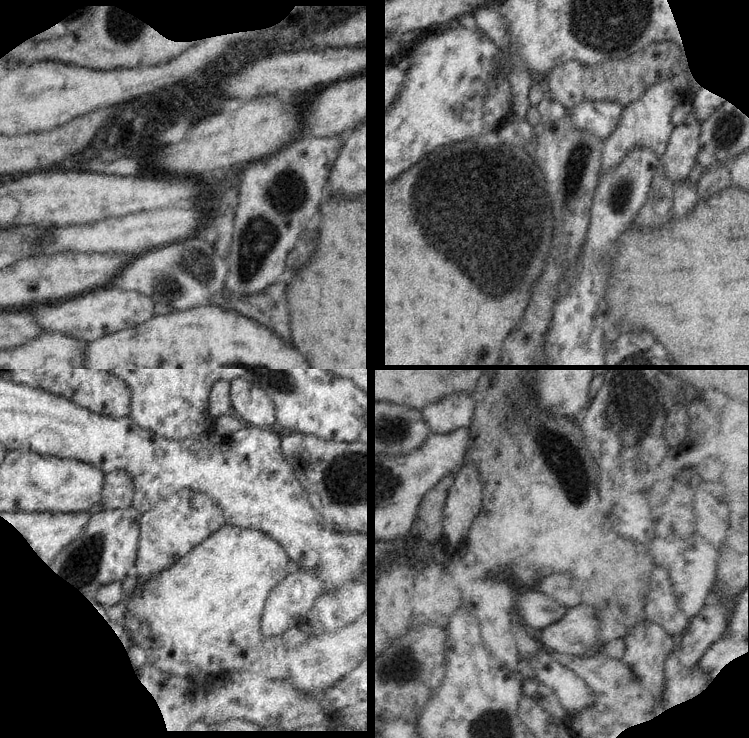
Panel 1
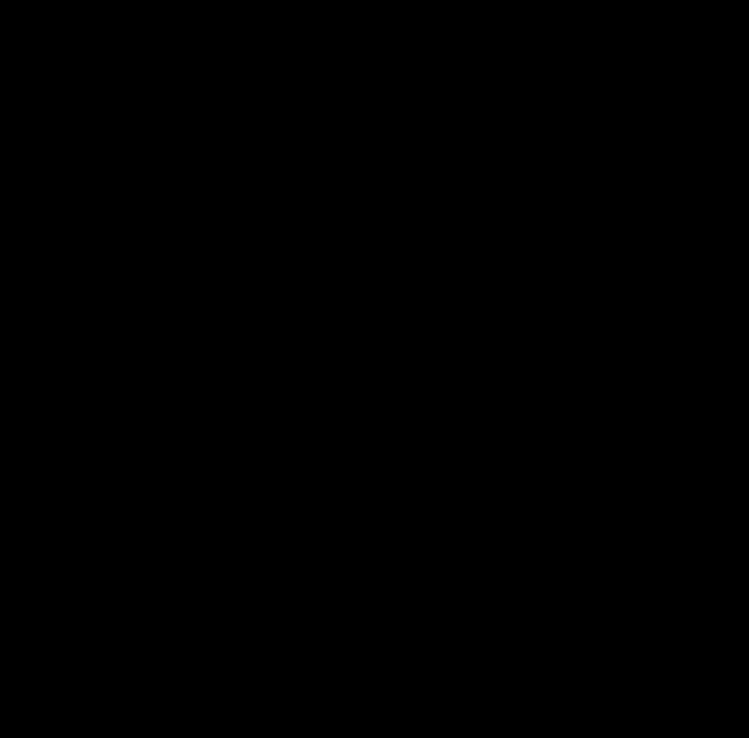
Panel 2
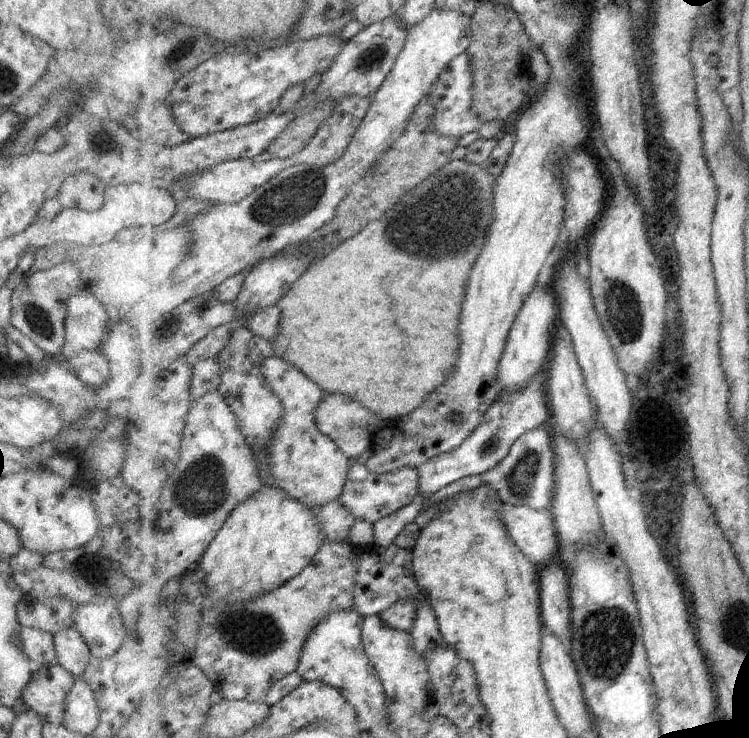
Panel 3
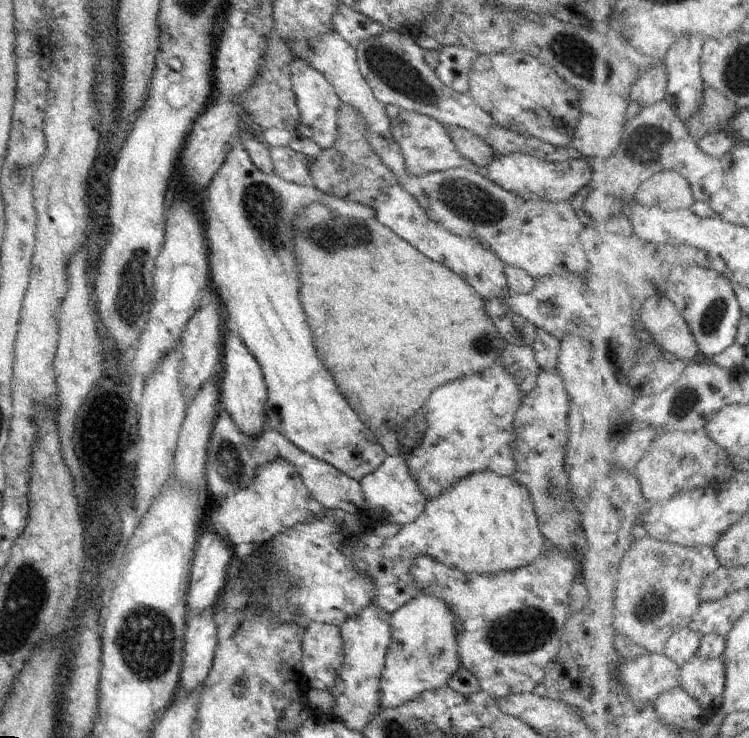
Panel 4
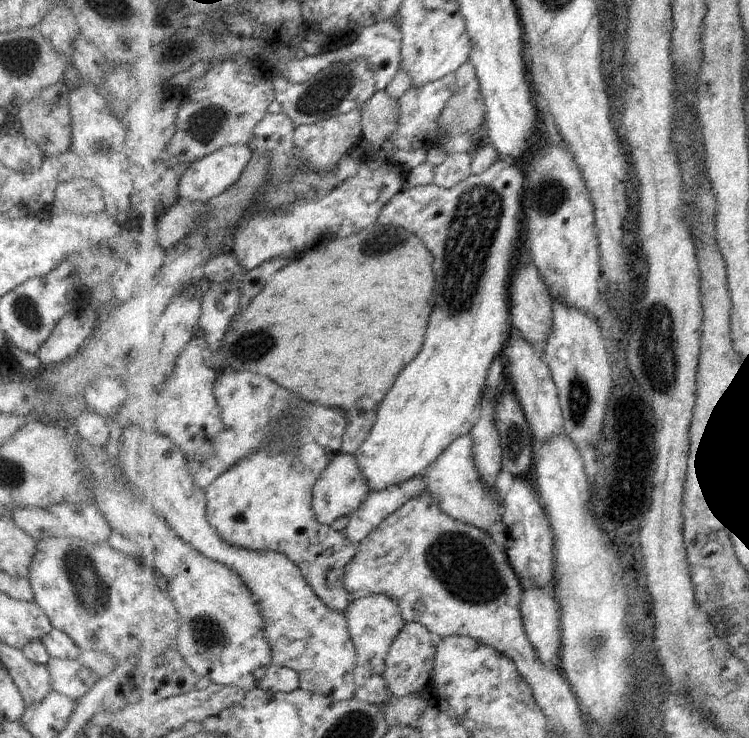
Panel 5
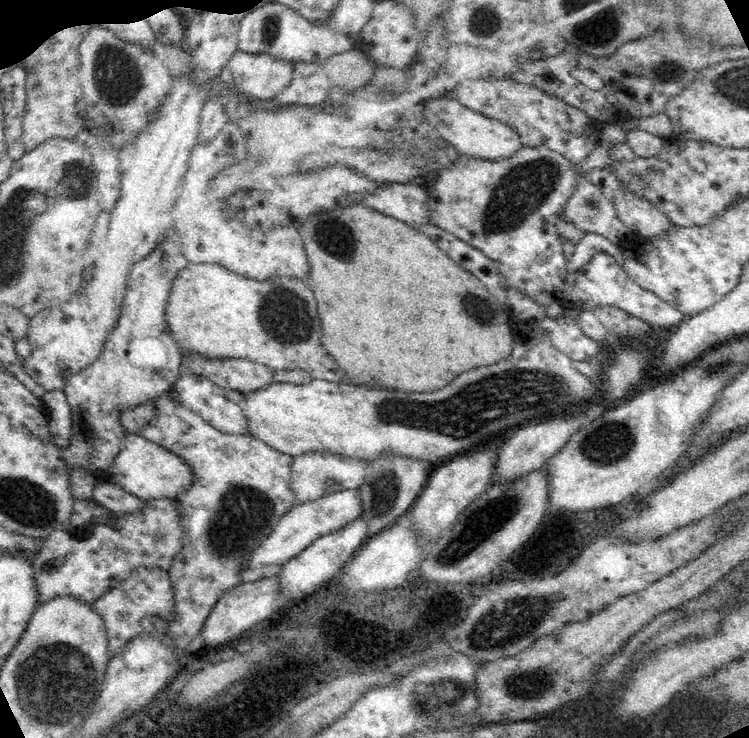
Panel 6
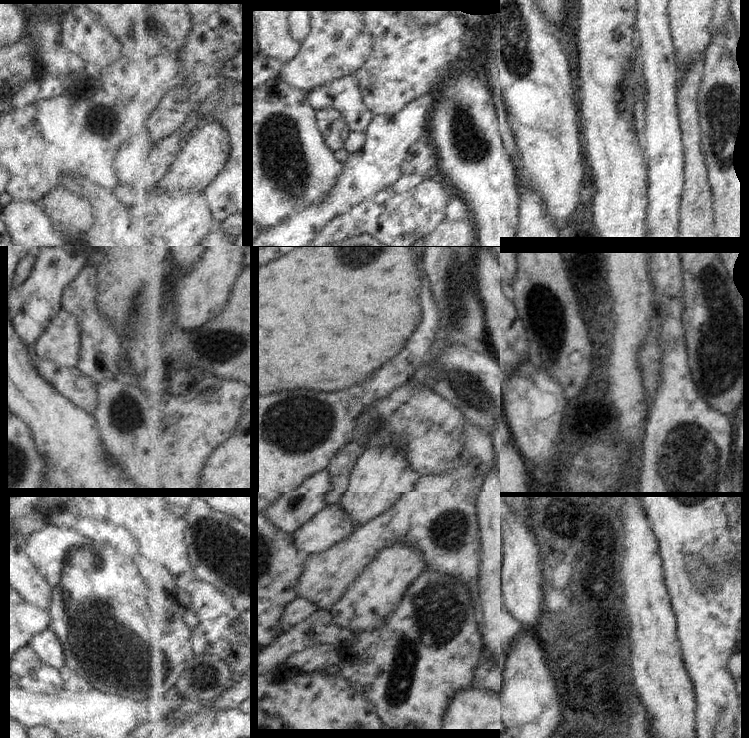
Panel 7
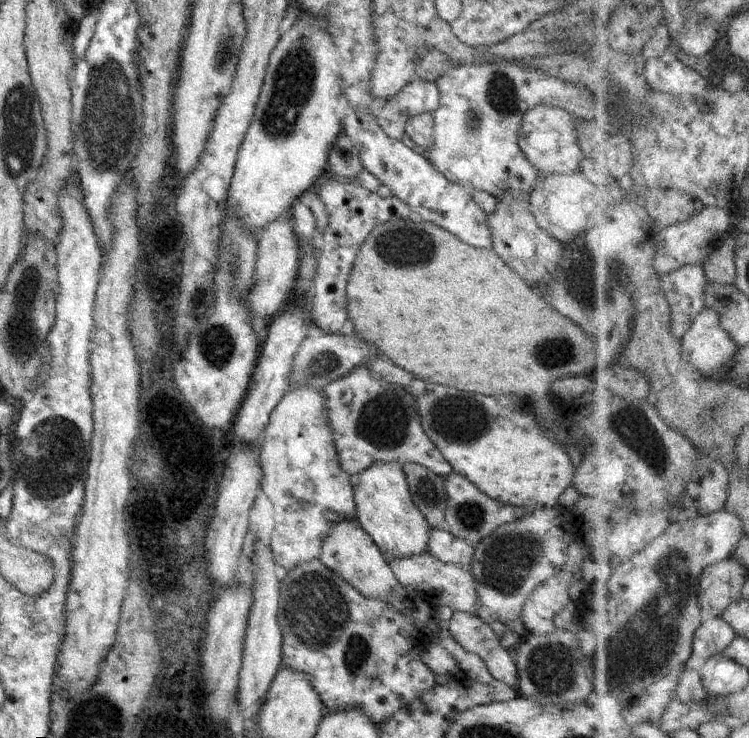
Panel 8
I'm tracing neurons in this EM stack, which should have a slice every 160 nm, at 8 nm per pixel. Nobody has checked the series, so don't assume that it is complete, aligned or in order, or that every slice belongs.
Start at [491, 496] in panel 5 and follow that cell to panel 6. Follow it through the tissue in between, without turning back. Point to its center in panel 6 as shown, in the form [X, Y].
[315, 477]

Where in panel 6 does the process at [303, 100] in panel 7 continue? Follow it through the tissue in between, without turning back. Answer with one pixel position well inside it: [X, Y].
[508, 210]

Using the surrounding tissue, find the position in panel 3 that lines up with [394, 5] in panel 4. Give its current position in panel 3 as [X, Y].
[354, 5]

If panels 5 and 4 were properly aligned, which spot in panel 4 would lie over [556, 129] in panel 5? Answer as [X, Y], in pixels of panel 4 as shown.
[192, 129]

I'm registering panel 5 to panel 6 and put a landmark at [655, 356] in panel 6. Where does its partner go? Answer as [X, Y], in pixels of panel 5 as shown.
[486, 111]

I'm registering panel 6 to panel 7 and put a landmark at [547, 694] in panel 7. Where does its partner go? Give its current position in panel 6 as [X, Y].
[166, 672]

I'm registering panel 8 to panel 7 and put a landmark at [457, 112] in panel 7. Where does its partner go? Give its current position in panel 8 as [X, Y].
[294, 101]

